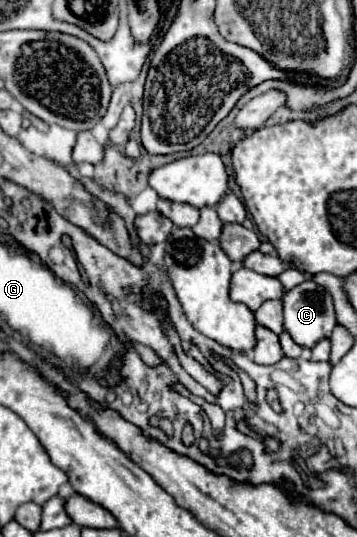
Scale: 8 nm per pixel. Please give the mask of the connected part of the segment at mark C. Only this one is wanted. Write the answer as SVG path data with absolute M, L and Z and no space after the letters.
M306 280L288 290L282 296L282 302L284 302L284 330L292 336L296 344L300 344L302 348L314 348L320 340L330 338L336 326L336 314L332 296L322 286L318 286L314 280Z

